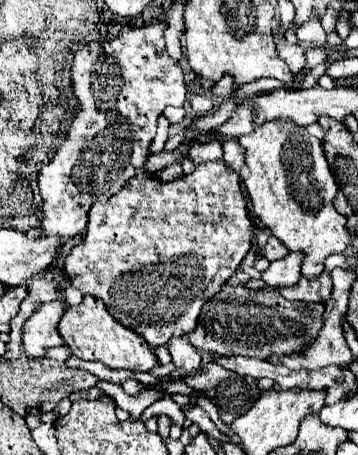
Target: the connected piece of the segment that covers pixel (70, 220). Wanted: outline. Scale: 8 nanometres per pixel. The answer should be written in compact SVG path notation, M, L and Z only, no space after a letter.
M165 22L121 32L107 42L91 42L81 48L71 66L73 88L79 98L77 118L69 128L67 142L39 172L43 196L43 236L61 236L61 244L87 224L91 204L99 194L117 194L137 174L155 138L157 120L165 106L183 106L187 86L183 70L167 56L163 40Z

